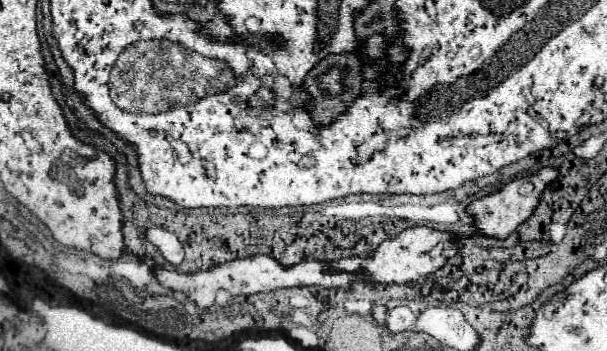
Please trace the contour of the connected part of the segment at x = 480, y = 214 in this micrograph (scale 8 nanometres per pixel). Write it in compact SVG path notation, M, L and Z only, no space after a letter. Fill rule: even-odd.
M543 167L539 169L537 173L529 175L529 177L517 177L513 181L509 181L507 185L503 185L499 191L493 191L481 199L475 199L467 205L467 213L471 213L473 217L473 237L477 235L487 235L487 237L495 237L495 239L505 239L509 237L523 221L527 221L531 217L531 213L535 211L535 207L539 205L539 199L543 195L543 191L559 177L559 169L557 167ZM523 181L531 181L535 185L533 193L531 195L521 195L519 193L519 187Z

